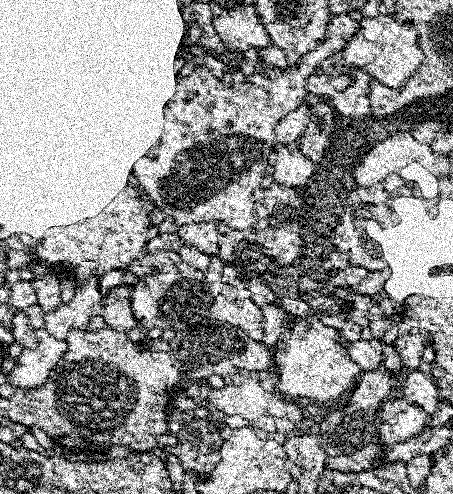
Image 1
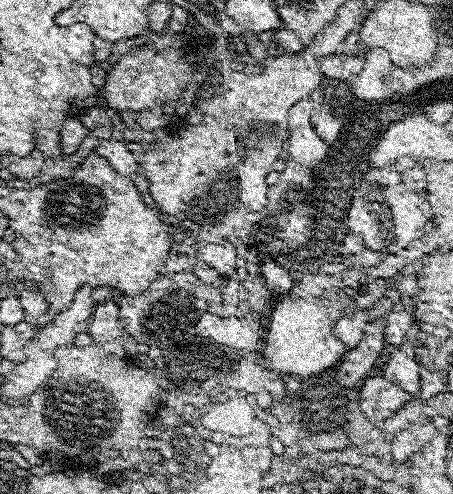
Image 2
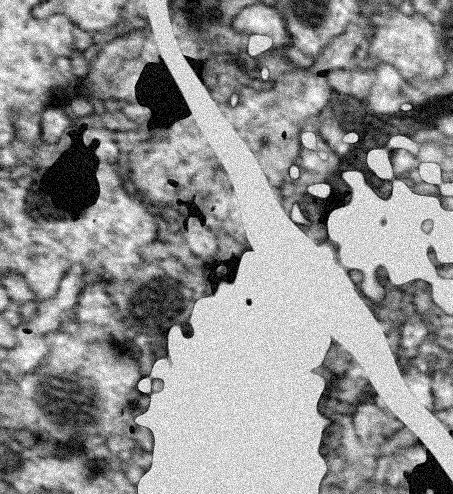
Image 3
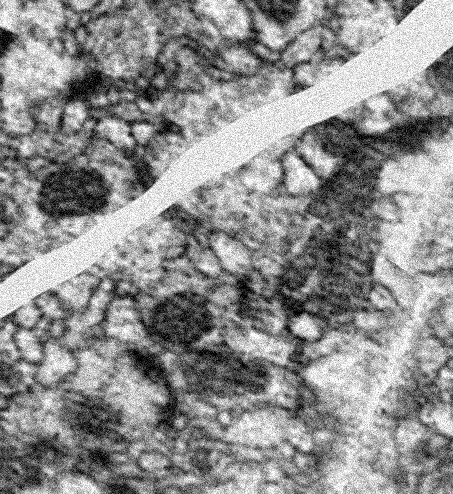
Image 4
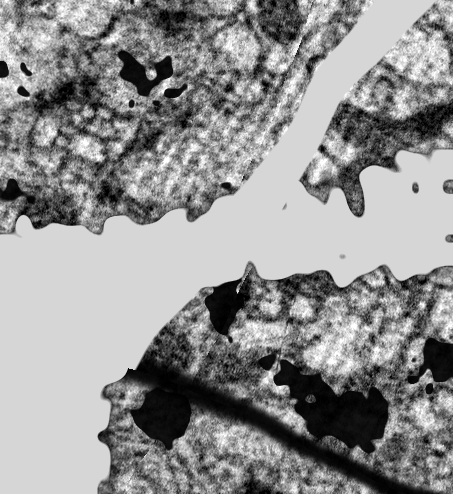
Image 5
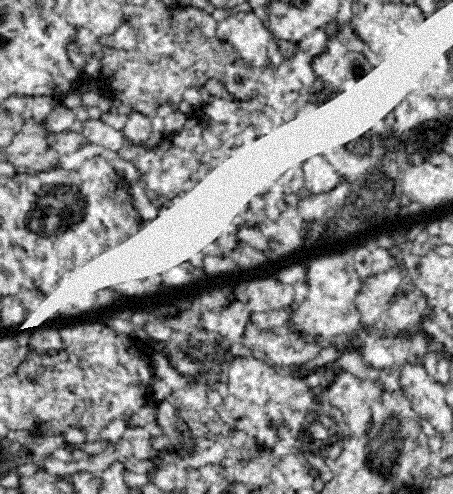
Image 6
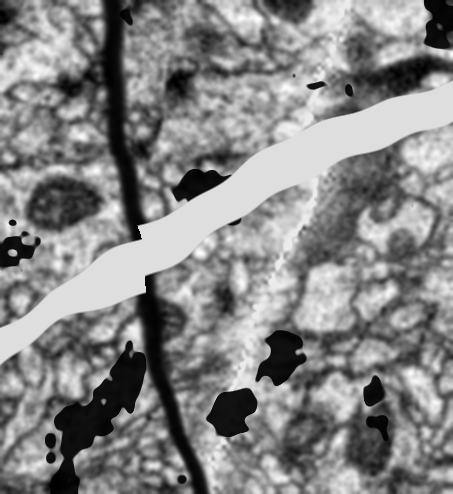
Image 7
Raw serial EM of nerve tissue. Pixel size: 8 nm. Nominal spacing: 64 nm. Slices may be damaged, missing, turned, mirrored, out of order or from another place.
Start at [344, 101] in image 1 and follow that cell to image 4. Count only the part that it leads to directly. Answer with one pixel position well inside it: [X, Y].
[381, 117]

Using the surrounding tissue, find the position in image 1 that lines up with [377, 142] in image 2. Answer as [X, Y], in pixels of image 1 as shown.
[363, 159]

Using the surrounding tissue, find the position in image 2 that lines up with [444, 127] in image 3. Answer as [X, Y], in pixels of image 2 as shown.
[434, 112]

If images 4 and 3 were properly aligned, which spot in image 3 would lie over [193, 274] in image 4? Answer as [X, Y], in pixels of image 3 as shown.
[166, 257]

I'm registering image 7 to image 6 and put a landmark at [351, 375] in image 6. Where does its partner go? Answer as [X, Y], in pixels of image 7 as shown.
[341, 373]

